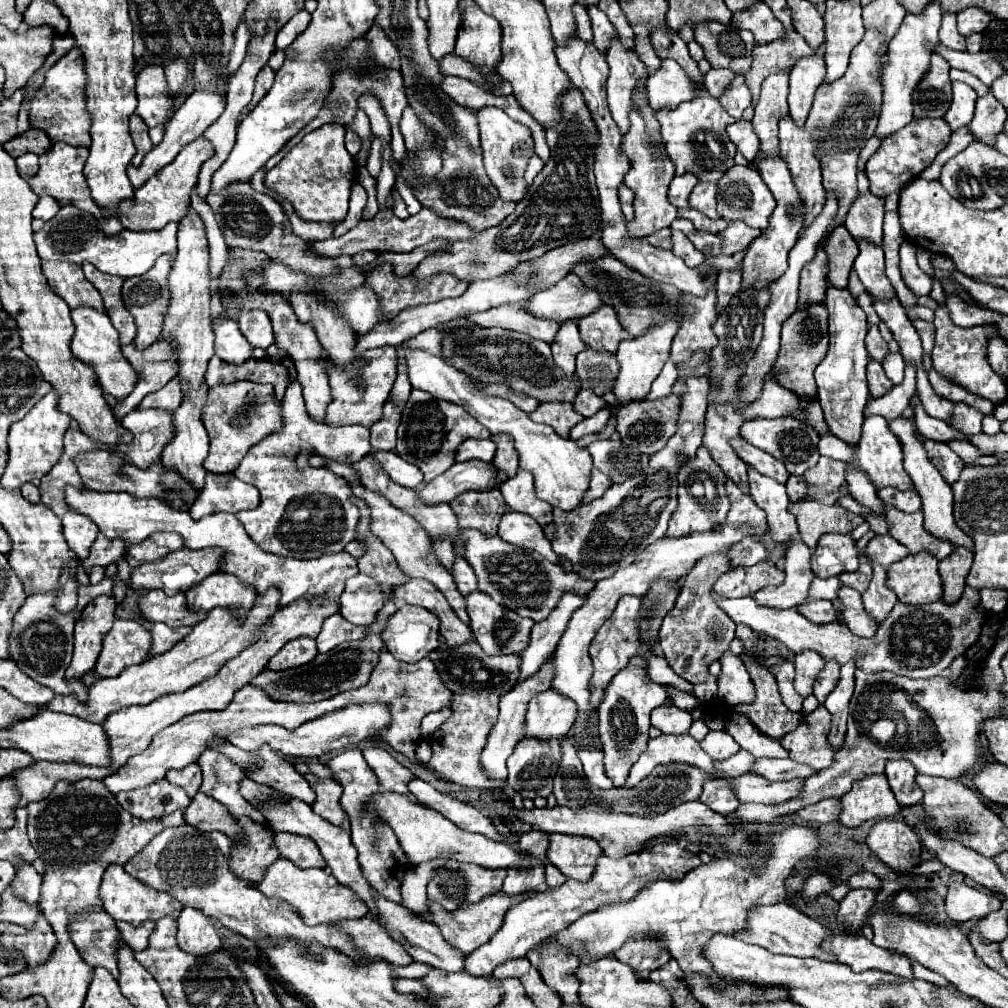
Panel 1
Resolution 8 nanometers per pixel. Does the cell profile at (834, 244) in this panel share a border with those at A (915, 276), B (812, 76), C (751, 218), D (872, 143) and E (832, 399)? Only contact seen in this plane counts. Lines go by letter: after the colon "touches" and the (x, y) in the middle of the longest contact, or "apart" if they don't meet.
A: apart
B: apart
C: apart
D: apart
E: touches (836, 287)

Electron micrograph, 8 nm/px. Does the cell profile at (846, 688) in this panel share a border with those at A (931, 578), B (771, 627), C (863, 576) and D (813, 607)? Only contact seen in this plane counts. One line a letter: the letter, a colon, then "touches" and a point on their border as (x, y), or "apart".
A: apart
B: touches (850, 660)
C: apart
D: apart

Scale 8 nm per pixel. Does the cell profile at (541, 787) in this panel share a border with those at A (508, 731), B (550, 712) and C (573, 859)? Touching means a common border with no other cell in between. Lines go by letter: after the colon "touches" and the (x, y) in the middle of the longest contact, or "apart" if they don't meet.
A: touches (507, 759)
B: touches (540, 739)
C: apart

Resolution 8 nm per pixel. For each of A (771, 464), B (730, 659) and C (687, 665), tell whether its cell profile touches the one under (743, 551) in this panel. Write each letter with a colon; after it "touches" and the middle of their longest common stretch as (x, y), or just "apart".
A: apart
B: apart
C: touches (729, 559)

